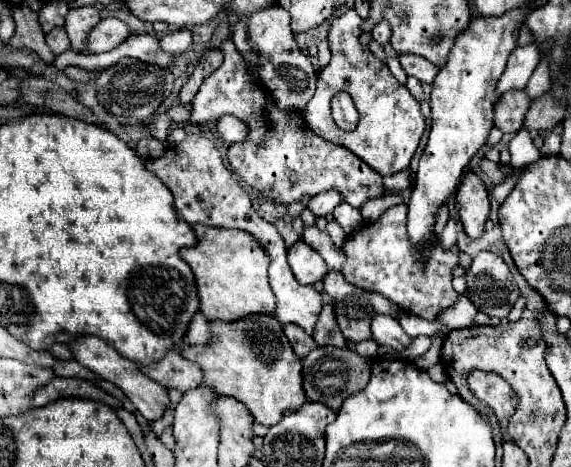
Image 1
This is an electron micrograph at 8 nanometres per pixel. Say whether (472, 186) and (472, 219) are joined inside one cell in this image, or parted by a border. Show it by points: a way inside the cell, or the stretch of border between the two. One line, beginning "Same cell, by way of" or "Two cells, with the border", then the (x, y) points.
Same cell, by way of (472, 202)

